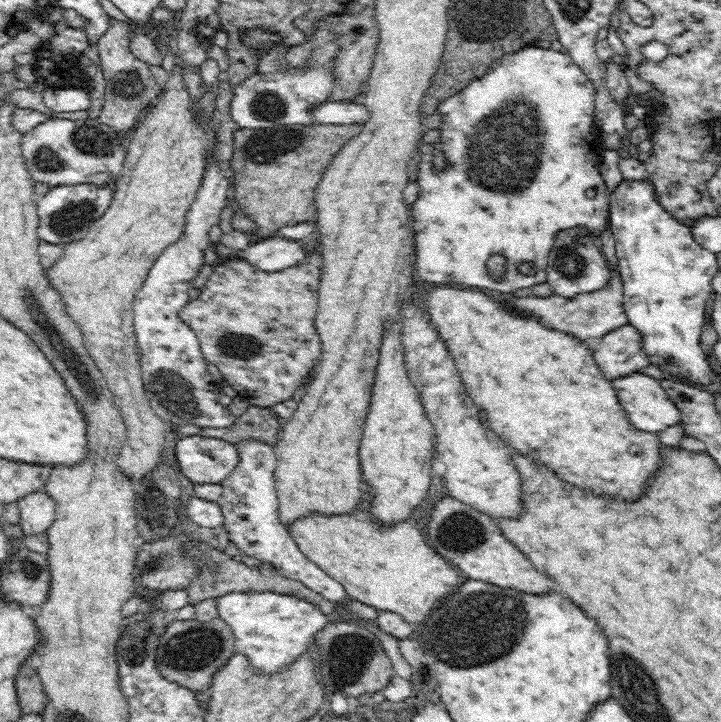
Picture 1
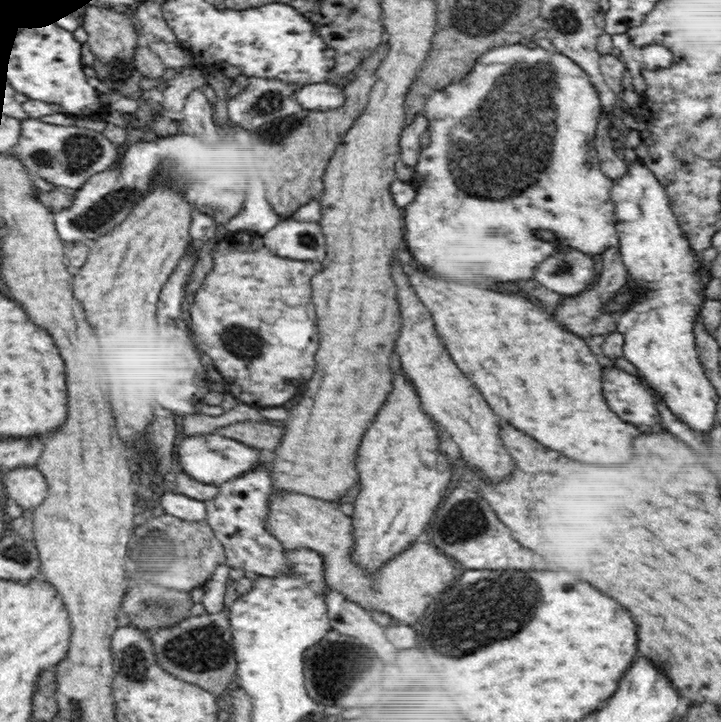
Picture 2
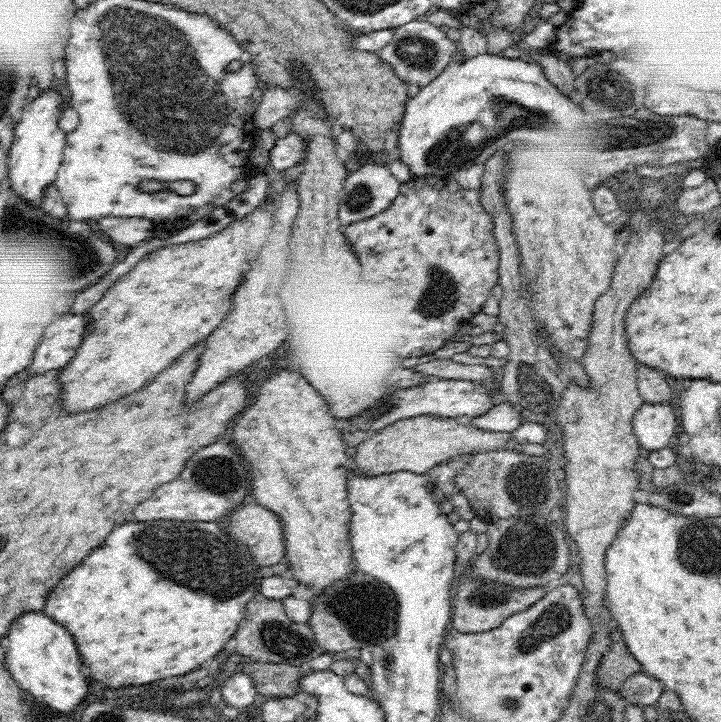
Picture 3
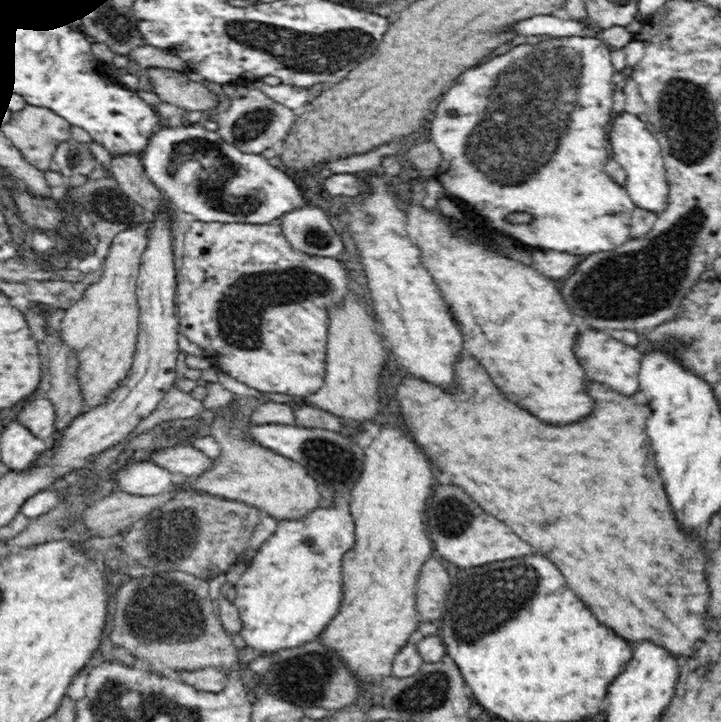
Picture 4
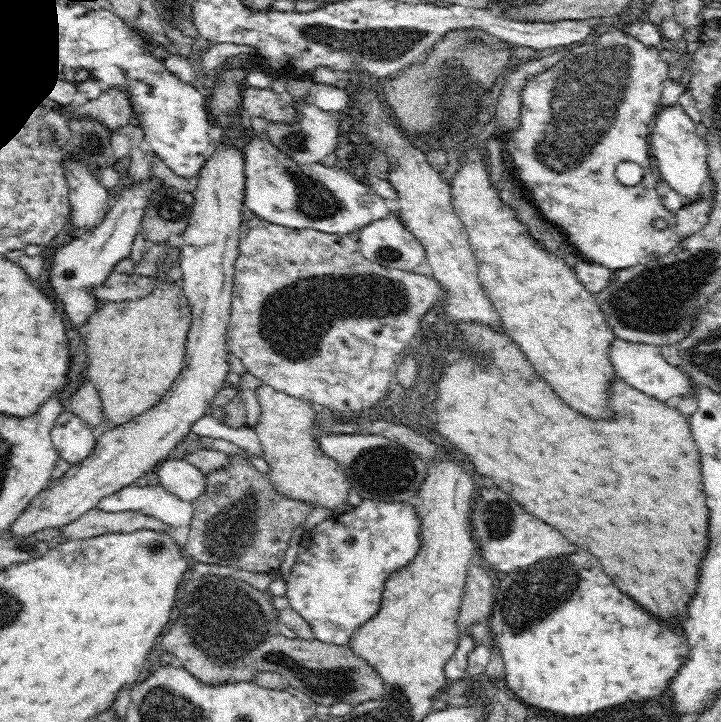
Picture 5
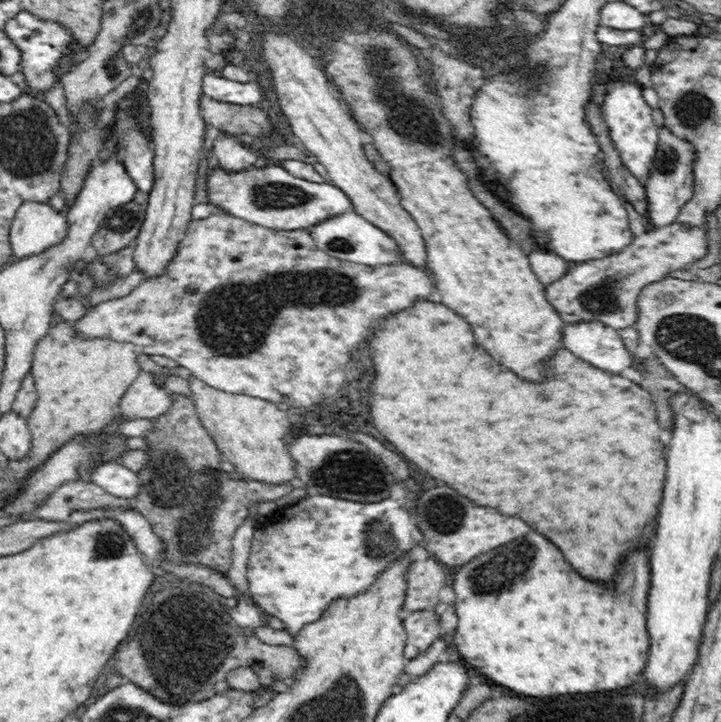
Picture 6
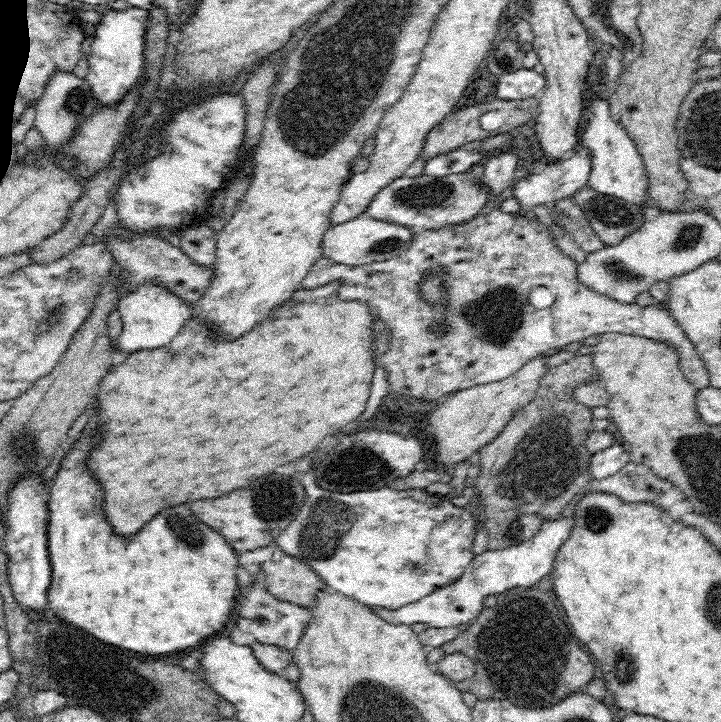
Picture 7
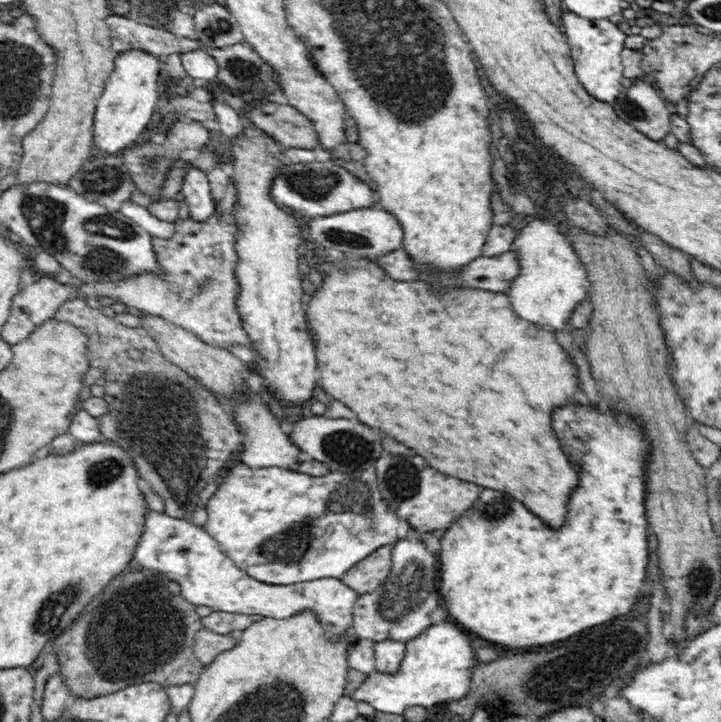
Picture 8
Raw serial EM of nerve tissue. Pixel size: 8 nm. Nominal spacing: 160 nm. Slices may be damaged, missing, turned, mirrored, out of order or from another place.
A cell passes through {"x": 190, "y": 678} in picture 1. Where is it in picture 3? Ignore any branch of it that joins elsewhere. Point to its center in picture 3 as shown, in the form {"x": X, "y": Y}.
{"x": 476, "y": 607}

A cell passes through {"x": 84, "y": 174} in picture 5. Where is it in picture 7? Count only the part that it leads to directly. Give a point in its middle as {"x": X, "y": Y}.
{"x": 672, "y": 244}

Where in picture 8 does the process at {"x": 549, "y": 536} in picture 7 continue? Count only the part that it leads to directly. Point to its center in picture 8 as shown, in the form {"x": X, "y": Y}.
{"x": 182, "y": 550}

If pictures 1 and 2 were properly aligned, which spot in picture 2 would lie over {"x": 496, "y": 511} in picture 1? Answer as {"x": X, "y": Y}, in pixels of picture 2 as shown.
{"x": 503, "y": 503}

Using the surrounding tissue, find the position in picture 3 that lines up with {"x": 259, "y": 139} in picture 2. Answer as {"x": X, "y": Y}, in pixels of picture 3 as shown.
{"x": 413, "y": 76}

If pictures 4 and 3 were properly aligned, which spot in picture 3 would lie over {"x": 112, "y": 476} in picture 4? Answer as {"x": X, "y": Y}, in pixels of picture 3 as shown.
{"x": 572, "y": 427}

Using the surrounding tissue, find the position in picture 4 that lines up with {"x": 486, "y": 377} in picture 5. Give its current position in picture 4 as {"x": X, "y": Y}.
{"x": 432, "y": 369}

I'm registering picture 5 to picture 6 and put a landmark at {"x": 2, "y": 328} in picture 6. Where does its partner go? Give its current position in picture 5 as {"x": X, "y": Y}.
{"x": 61, "y": 312}

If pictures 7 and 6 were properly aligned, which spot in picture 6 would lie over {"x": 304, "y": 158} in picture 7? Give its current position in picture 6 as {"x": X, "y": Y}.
{"x": 431, "y": 165}

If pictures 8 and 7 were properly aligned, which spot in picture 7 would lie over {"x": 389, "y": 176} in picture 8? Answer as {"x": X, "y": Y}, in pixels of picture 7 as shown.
{"x": 328, "y": 192}

